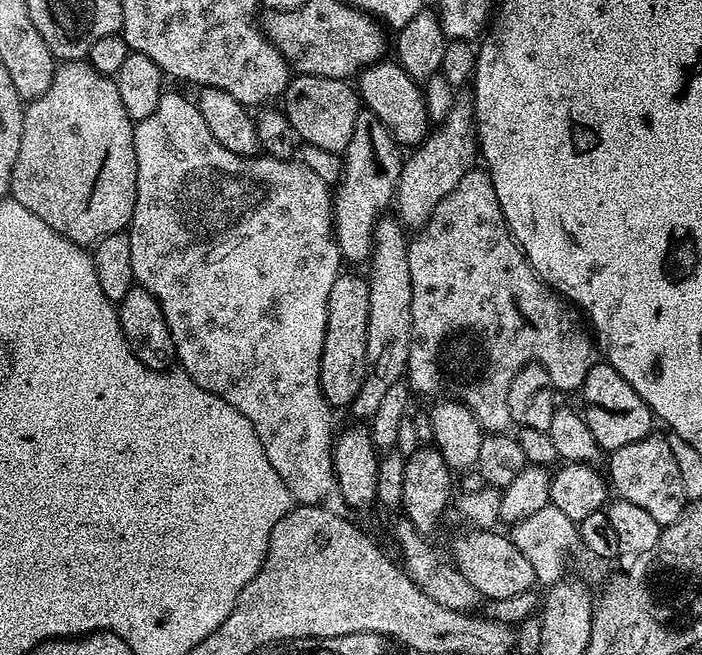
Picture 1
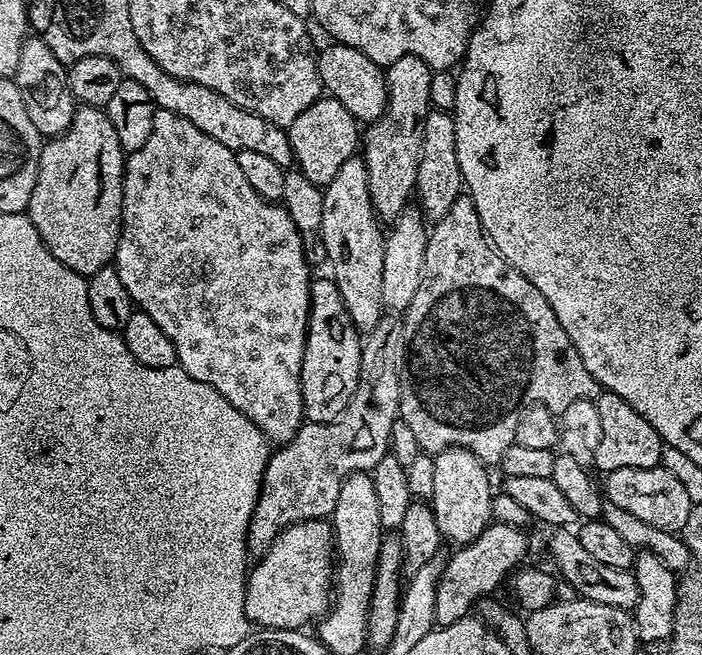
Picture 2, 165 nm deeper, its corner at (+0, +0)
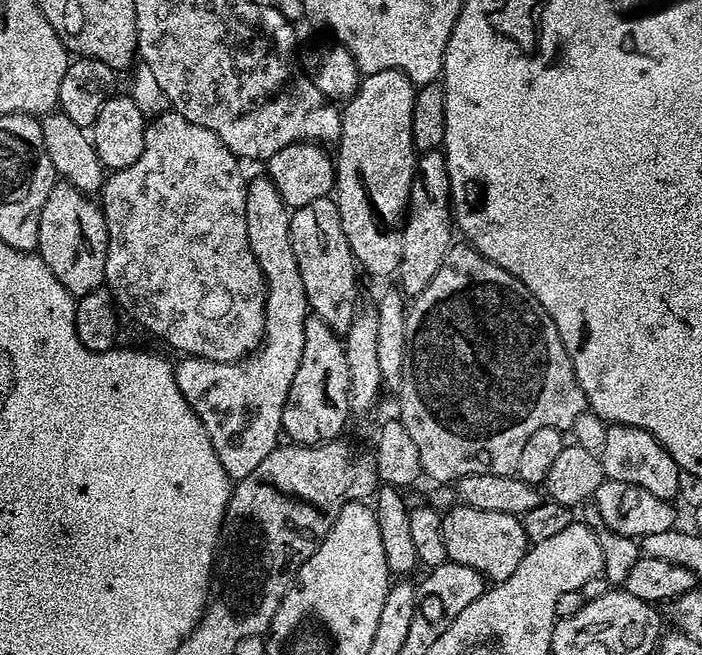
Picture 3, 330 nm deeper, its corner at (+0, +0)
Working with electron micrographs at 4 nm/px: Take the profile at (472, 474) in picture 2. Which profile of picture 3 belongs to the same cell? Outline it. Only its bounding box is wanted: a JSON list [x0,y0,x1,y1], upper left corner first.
[442,503,530,582]

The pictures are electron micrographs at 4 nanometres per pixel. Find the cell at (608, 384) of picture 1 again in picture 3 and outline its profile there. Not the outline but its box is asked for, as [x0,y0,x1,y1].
[598,424,680,501]

